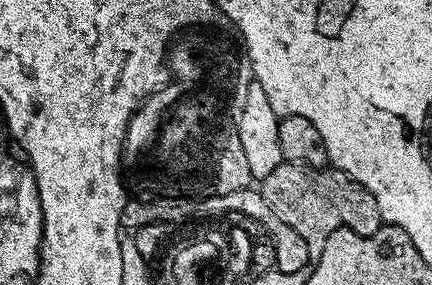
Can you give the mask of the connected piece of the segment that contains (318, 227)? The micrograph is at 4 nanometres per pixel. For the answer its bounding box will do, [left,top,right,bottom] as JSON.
[258,162,382,258]

